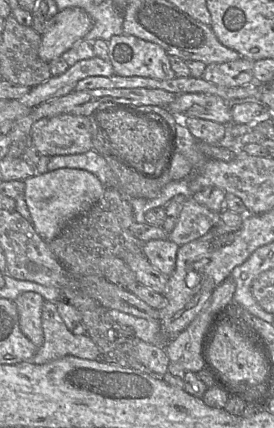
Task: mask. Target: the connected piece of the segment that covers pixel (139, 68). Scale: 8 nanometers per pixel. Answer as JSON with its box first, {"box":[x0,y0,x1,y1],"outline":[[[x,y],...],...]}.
{"box":[108,35,176,80],"outline":[[[116,35],[108,41],[109,62],[117,76],[172,80],[176,75],[168,56],[159,45],[133,35]]]}

